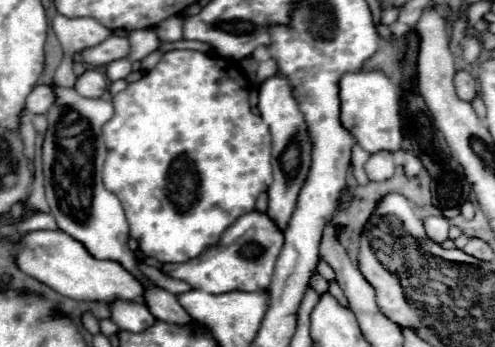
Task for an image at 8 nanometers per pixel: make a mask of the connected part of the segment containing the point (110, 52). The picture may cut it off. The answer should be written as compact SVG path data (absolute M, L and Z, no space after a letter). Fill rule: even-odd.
M110 35L106 41L102 41L100 45L96 47L90 47L90 49L84 49L80 51L82 55L82 61L92 65L92 67L102 67L102 65L108 65L116 59L122 59L126 57L130 51L130 43L126 37L118 37L118 35Z

